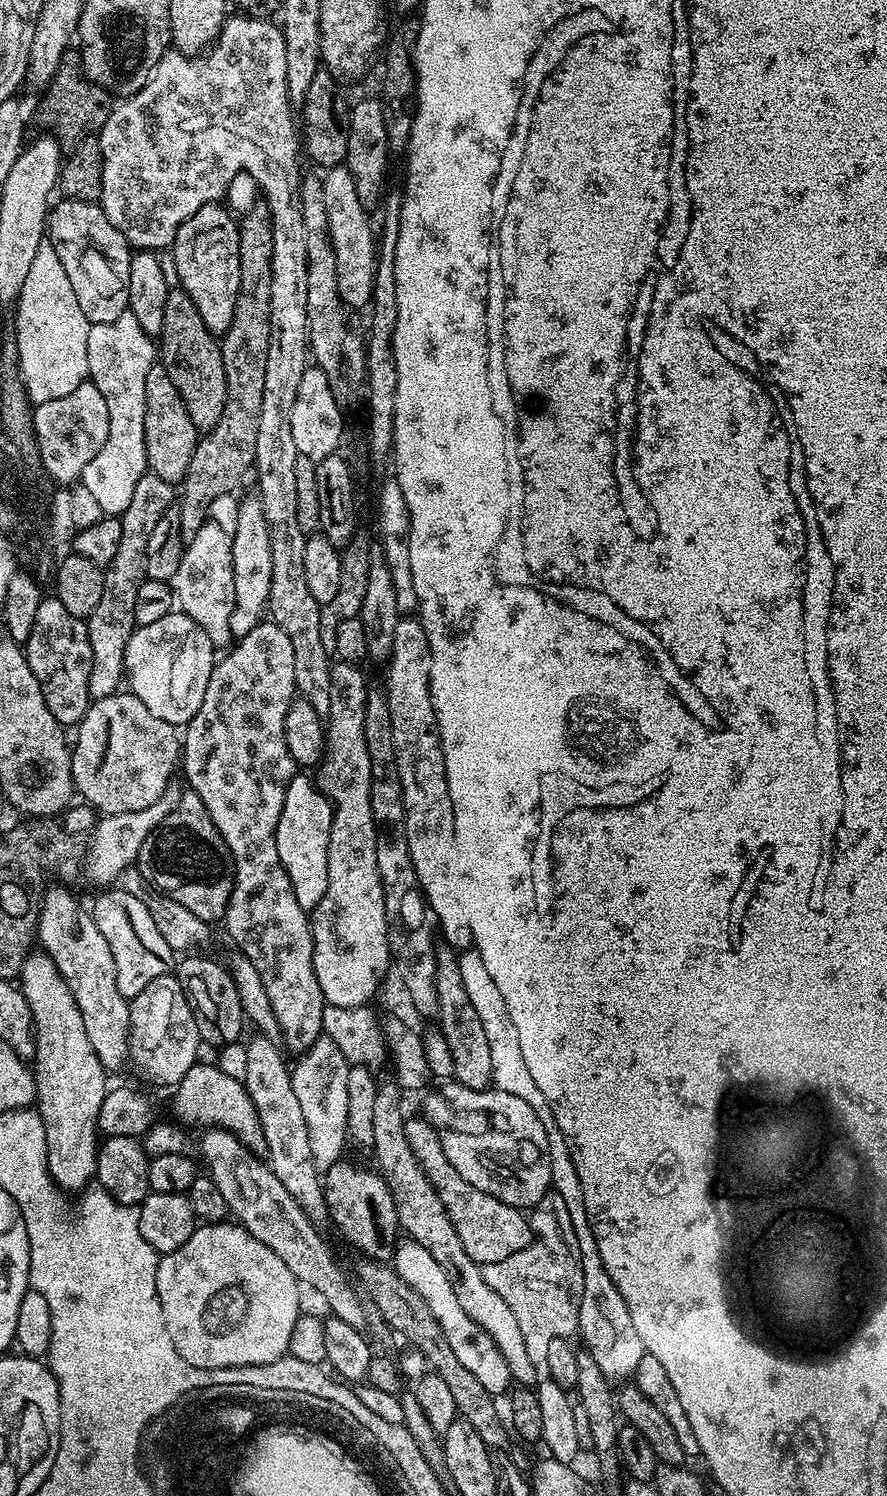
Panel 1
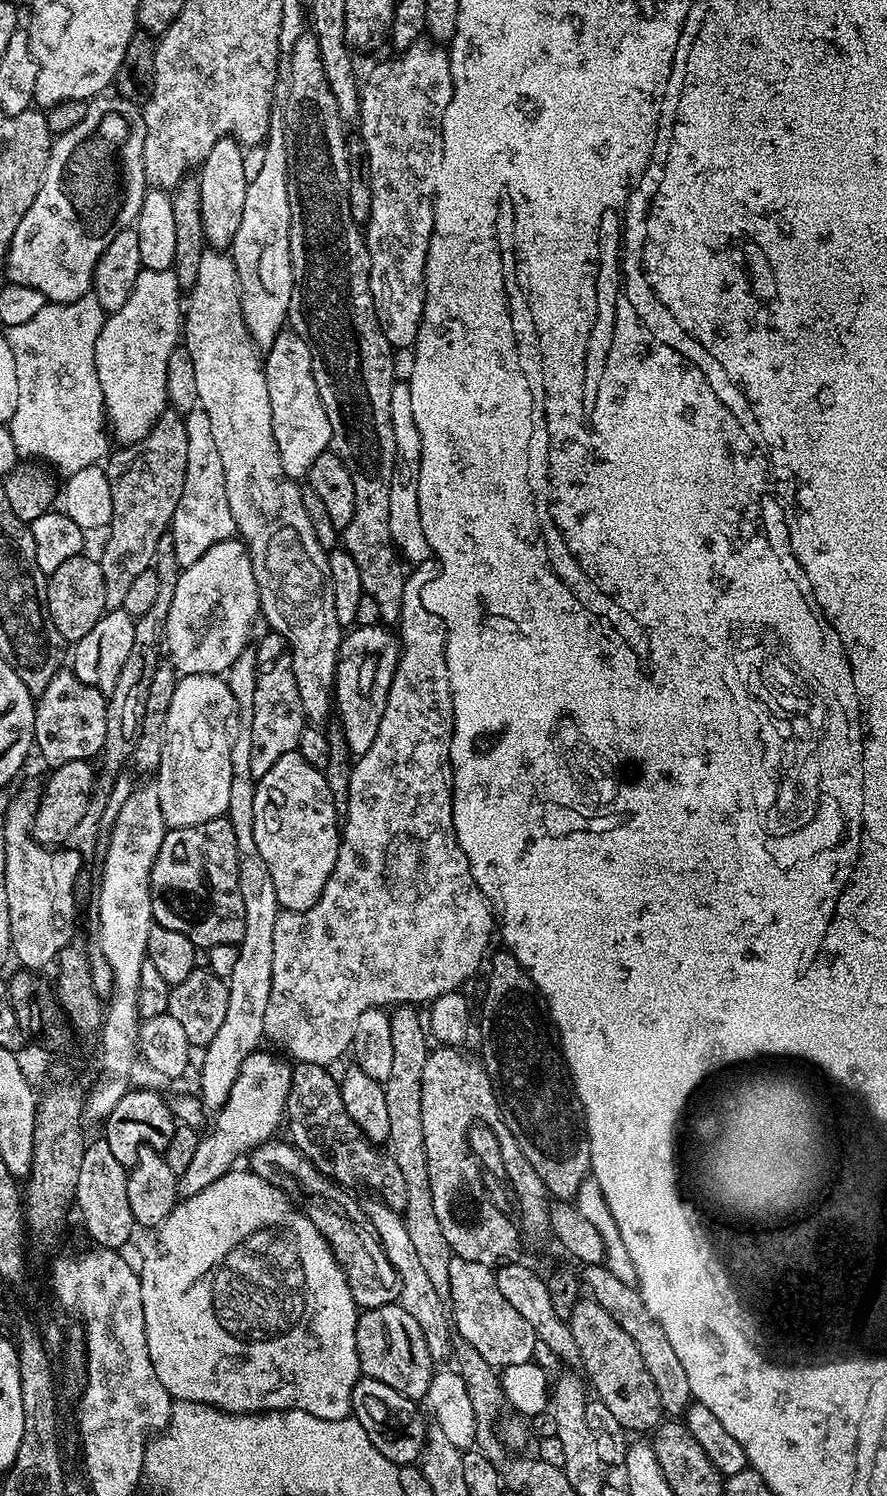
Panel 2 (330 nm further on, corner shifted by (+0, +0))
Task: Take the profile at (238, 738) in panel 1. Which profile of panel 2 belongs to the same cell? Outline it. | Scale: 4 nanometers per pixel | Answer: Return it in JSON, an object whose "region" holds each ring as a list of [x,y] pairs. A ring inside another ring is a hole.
{"region":[[[265,631],[260,645],[254,648],[256,653],[256,685],[254,686],[254,710],[252,711],[252,753],[250,770],[253,777],[259,778],[282,758],[282,754],[296,751],[298,738],[306,727],[302,698],[298,698],[298,682],[292,669],[292,648],[282,638],[282,634]]]}

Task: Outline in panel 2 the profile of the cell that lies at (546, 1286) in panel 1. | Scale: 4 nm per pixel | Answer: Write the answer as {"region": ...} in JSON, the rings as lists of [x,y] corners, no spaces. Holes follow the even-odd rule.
{"region":[[[453,1256],[446,1292],[450,1297],[450,1320],[454,1325],[455,1335],[470,1342],[470,1346],[474,1346],[474,1350],[478,1350],[478,1354],[482,1354],[492,1368],[503,1370],[532,1360],[537,1342],[536,1331],[498,1292],[493,1269],[461,1256]]]}

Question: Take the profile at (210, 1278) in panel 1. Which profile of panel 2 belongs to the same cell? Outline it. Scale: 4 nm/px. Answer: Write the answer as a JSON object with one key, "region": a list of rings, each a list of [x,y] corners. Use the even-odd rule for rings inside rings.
{"region":[[[233,1170],[218,1178],[218,1182],[210,1182],[202,1194],[183,1197],[155,1236],[156,1249],[145,1255],[144,1265],[138,1269],[142,1286],[142,1314],[146,1318],[146,1346],[150,1350],[150,1362],[154,1362],[154,1374],[158,1374],[158,1382],[166,1386],[173,1401],[206,1404],[224,1414],[302,1409],[316,1418],[349,1419],[352,1391],[362,1375],[356,1345],[358,1309],[350,1294],[346,1274],[342,1274],[340,1263],[334,1258],[326,1238],[322,1238],[318,1226],[314,1226],[314,1222],[298,1210],[281,1188],[270,1186],[270,1182],[258,1178],[251,1170]]]}

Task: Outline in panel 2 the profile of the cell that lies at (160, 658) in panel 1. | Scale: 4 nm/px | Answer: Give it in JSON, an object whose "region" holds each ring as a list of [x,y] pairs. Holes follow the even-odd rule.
{"region":[[[239,538],[218,542],[210,546],[194,566],[183,569],[174,586],[174,602],[170,602],[164,631],[167,659],[180,676],[220,676],[227,673],[228,667],[249,647],[248,635],[252,632],[252,623],[259,616],[258,582],[254,582],[254,566],[247,546]]]}

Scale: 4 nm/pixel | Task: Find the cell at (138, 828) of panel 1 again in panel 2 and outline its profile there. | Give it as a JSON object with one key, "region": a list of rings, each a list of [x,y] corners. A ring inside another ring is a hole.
{"region":[[[180,676],[176,682],[174,698],[166,714],[166,738],[162,746],[160,769],[154,774],[154,787],[158,790],[158,802],[162,806],[162,818],[168,828],[185,828],[210,822],[224,816],[230,806],[230,750],[233,733],[228,733],[228,723],[234,720],[238,709],[234,694],[230,694],[227,679],[220,676]]]}

